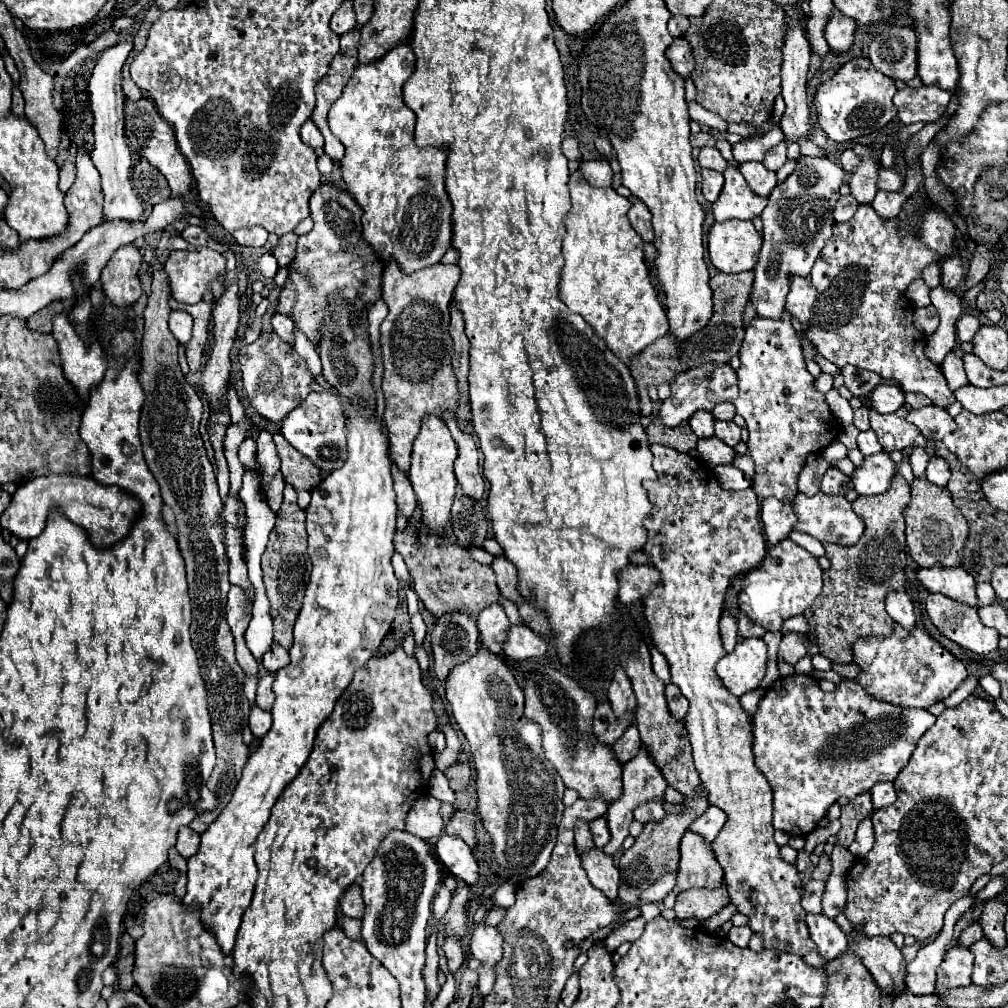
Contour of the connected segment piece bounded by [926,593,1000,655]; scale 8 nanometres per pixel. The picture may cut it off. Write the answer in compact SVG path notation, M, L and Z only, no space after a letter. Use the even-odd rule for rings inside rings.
M930 593L926 597L926 611L938 631L964 649L970 649L978 655L988 655L990 651L998 649L1000 635L996 629L982 625L976 609L960 605L942 593Z

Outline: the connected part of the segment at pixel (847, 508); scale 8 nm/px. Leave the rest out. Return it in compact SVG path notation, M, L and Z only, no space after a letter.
M800 493L800 497L796 497L792 507L798 517L796 531L808 533L822 543L854 545L860 539L860 535L864 533L864 521L852 511L852 505L846 501L846 497L828 497L824 493L818 493L814 497L806 497Z

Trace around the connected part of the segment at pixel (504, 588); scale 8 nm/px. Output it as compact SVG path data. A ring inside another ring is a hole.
M496 555L494 561L492 561L492 569L496 573L496 579L498 579L498 587L500 587L500 593L510 599L510 601L520 601L522 595L518 593L518 575L516 575L516 567L504 557L504 555Z

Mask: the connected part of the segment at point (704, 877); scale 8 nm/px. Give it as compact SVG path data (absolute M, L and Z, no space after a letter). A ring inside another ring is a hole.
M686 831L680 843L680 855L676 887L664 897L664 907L668 909L674 909L678 893L692 887L718 887L724 877L724 871L712 851L712 843L706 843L704 837Z

